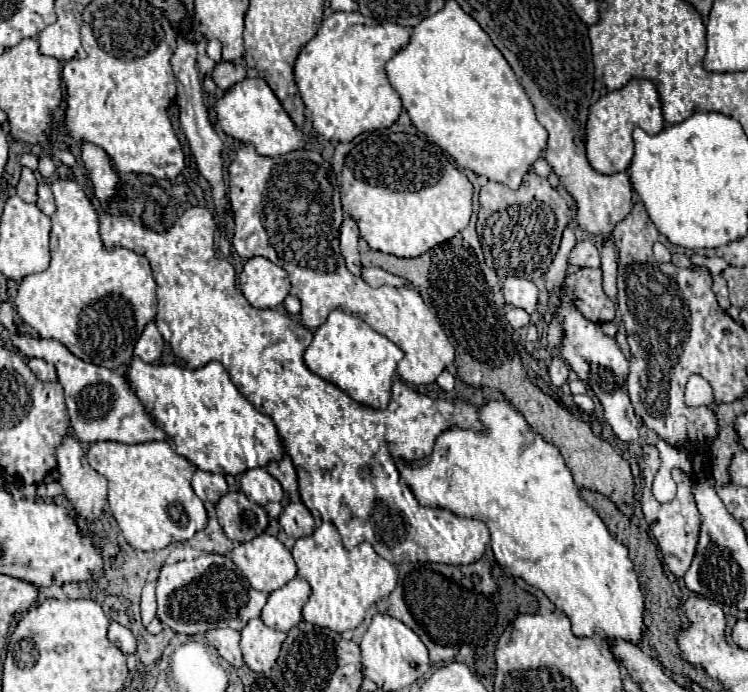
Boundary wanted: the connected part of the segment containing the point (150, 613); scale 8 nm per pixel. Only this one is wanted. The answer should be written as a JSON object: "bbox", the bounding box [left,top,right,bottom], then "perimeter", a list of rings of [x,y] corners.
{"bbox":[141,581,157,625],"perimeter":[[[149,581],[143,587],[143,595],[141,595],[141,619],[143,625],[149,625],[157,613],[157,605],[155,605],[155,585],[157,581]]]}

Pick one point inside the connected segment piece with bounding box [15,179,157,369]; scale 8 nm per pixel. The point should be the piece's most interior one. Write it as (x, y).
(97, 303)

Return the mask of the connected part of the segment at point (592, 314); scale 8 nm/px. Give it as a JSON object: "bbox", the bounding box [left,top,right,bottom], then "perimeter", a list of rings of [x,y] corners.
{"bbox":[565,269,615,321],"perimeter":[[[577,269],[571,275],[565,277],[565,283],[573,289],[573,293],[577,295],[577,305],[579,311],[595,321],[613,321],[615,317],[615,305],[613,301],[607,297],[607,293],[603,291],[603,273],[601,269]]]}

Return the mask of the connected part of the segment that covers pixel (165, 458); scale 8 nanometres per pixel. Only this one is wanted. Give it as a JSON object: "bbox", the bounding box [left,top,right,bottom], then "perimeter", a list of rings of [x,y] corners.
{"bbox":[87,441,207,551],"perimeter":[[[115,441],[93,443],[87,453],[87,459],[89,465],[109,481],[109,509],[117,519],[123,537],[133,549],[157,551],[167,547],[169,543],[191,539],[197,531],[205,527],[207,513],[203,501],[195,495],[191,487],[191,477],[197,467],[191,465],[185,457],[179,457],[167,441],[147,441],[137,445],[123,445]]]}

